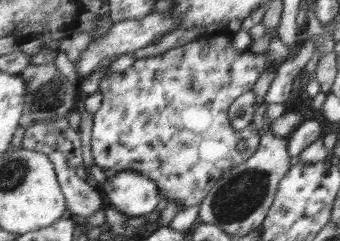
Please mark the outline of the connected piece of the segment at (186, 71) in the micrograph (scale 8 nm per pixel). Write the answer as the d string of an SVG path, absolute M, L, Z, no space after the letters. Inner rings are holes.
M197 38L147 58L136 59L123 72L105 76L99 83L101 107L93 114L91 153L95 165L103 170L133 170L151 178L167 201L180 201L185 208L204 200L215 182L224 173L241 165L256 152L260 133L237 131L230 121L229 109L239 97L254 90L265 71L265 55L245 51L245 63L233 63L239 53L231 47L231 39ZM246 141L249 146L241 152L237 143Z

